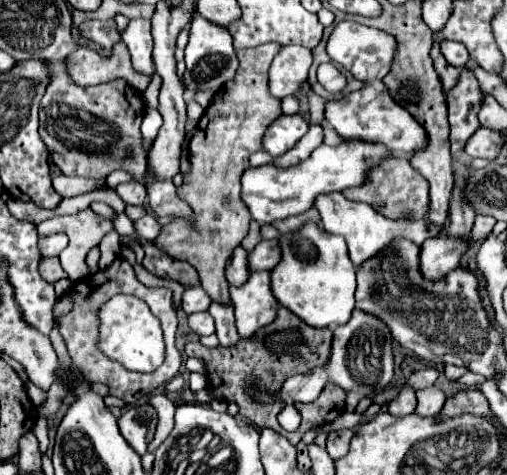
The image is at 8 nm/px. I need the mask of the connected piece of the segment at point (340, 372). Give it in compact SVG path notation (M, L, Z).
M353 309L351 321L347 325L333 329L331 355L329 355L327 363L323 363L321 367L315 367L313 371L309 371L305 375L289 377L283 385L283 389L277 393L277 397L283 399L285 403L295 403L295 401L311 403L311 401L315 401L315 397L319 397L319 393L323 391L323 387L327 383L335 383L347 393L345 409L351 413L357 407L359 399L381 393L393 379L393 371L395 371L393 335L391 335L389 327L383 321L379 321L379 317L365 313L361 309Z

